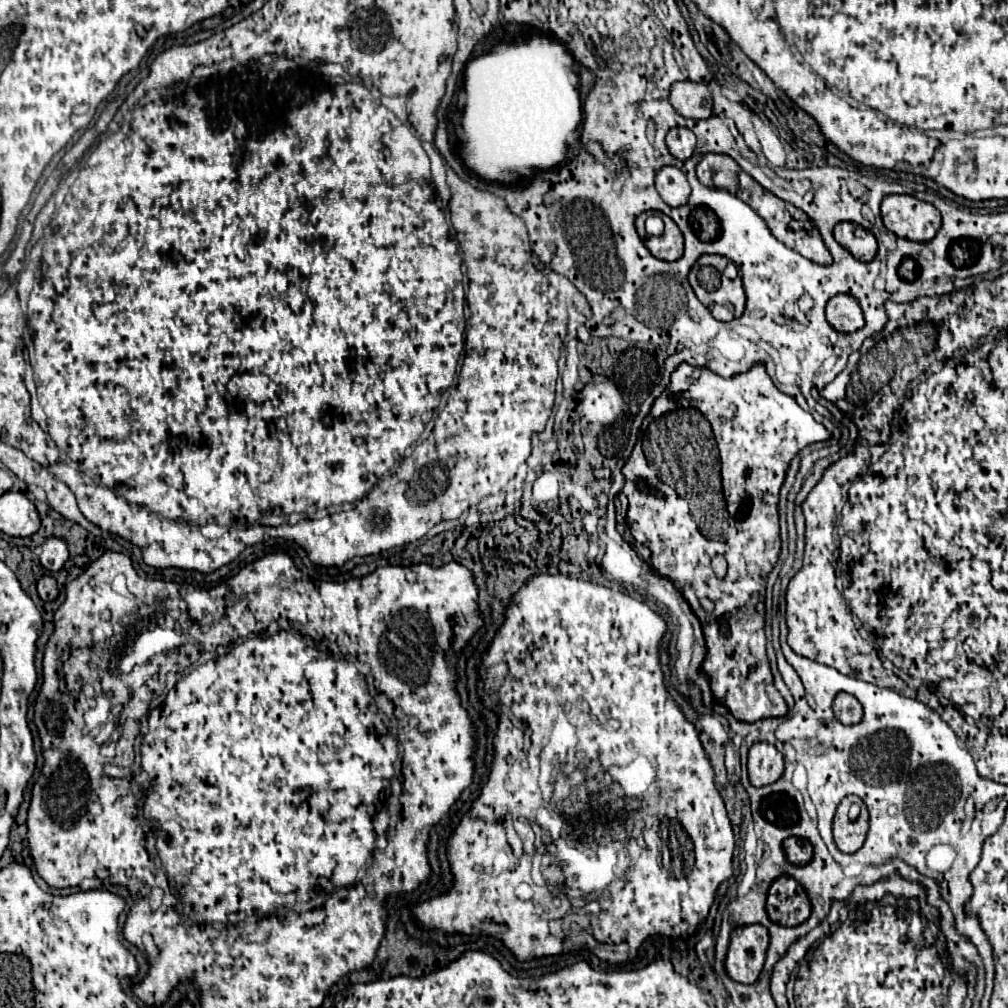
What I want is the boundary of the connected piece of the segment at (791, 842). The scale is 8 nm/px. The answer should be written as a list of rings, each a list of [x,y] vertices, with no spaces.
[[[786,838],[784,852],[792,864],[808,864],[814,856],[814,848],[806,838]]]

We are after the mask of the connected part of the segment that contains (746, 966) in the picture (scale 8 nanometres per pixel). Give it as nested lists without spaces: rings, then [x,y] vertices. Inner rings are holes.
[[[744,926],[732,932],[726,970],[728,976],[742,984],[752,984],[764,968],[764,958],[770,946],[770,934],[764,926]]]

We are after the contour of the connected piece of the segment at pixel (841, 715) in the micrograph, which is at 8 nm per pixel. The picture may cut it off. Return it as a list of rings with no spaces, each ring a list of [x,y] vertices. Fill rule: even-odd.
[[[840,692],[834,700],[834,714],[842,724],[858,724],[862,720],[864,708],[854,696]]]

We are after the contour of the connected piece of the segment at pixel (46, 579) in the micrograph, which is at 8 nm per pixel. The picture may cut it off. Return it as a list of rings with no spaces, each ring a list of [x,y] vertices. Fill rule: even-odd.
[[[42,576],[38,580],[38,596],[44,600],[44,602],[50,602],[58,596],[58,588],[56,588],[56,580],[52,576]]]

